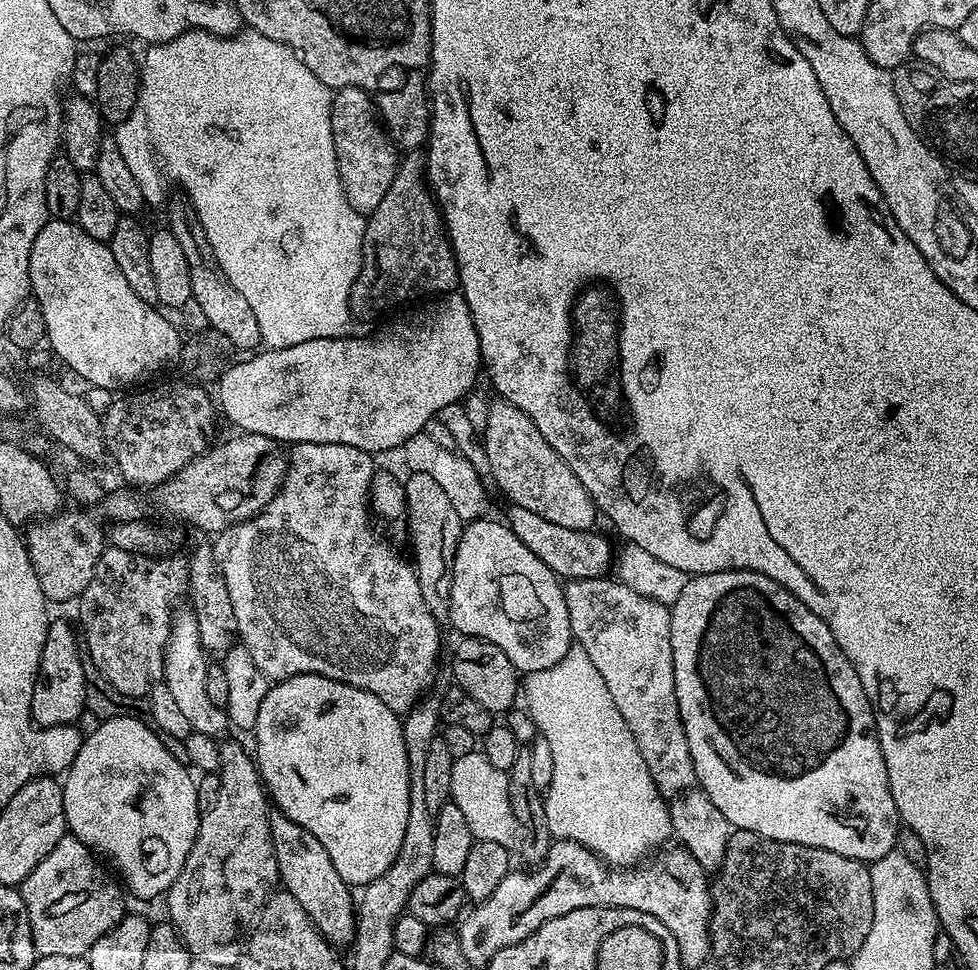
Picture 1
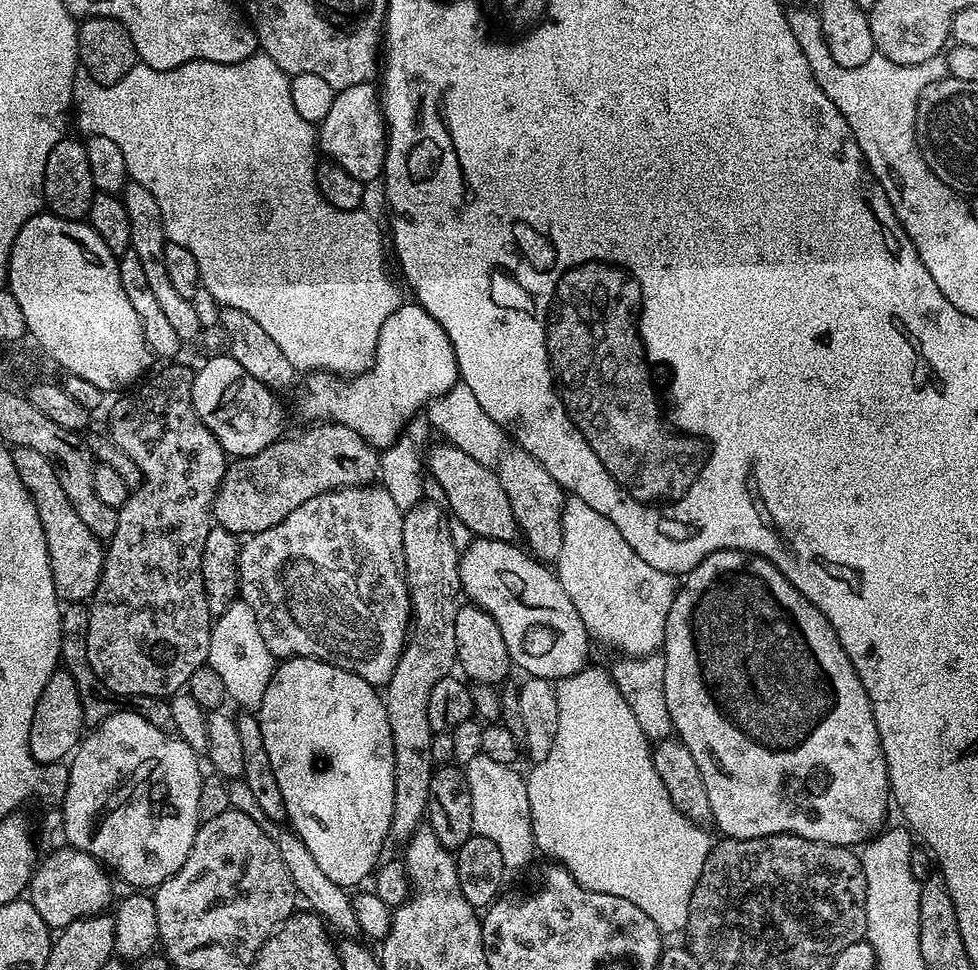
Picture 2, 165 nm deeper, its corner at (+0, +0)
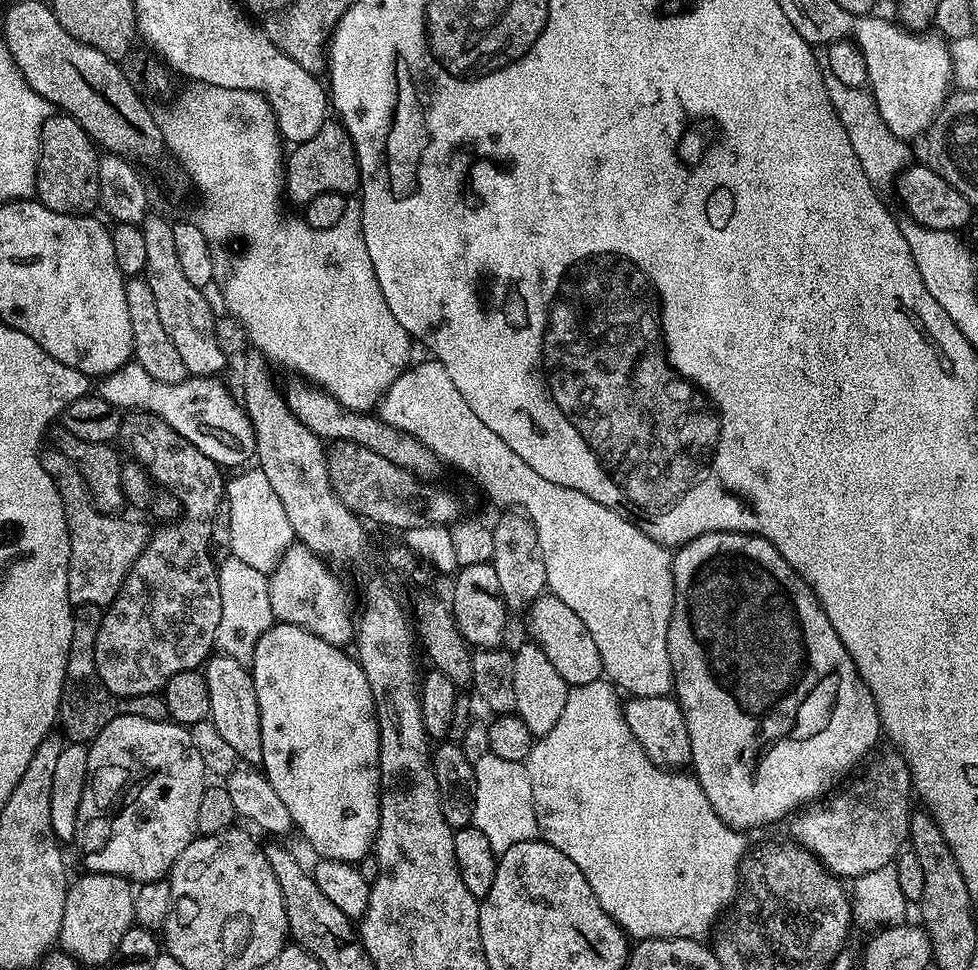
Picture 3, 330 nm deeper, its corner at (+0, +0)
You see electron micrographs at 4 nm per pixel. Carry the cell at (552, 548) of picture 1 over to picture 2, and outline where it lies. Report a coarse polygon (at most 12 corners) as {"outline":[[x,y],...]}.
{"outline":[[447,442],[426,452],[451,515],[485,540],[520,536],[499,473]]}

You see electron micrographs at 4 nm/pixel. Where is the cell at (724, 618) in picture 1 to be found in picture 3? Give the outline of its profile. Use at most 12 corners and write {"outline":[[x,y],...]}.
{"outline":[[772,543],[672,557],[674,698],[714,814],[825,799],[874,698]]}

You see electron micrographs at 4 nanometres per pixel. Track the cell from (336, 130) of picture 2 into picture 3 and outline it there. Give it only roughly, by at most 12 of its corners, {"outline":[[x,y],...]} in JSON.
{"outline":[[343,123],[288,152],[287,203],[355,193],[360,167]]}

